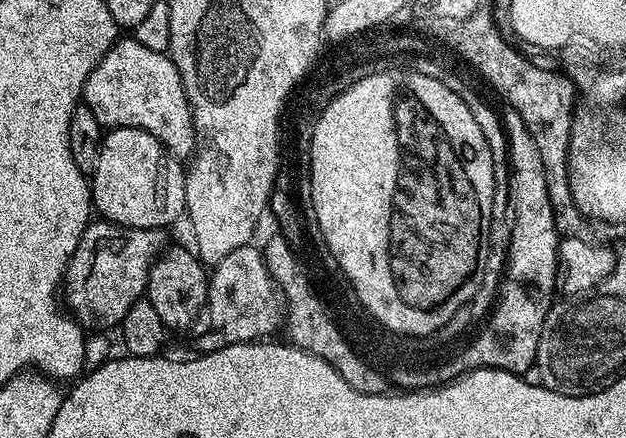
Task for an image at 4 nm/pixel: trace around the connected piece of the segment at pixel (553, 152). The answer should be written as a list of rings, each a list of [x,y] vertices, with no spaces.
[[[506,40],[493,48],[491,63],[481,65],[480,69],[485,69],[485,74],[480,76],[480,80],[489,84],[505,100],[508,108],[519,111],[519,119],[523,119],[527,131],[531,131],[531,139],[535,139],[535,147],[539,147],[539,159],[543,159],[549,196],[557,199],[560,193],[562,196],[569,192],[567,159],[575,112],[573,81],[553,69],[544,69],[528,61],[519,50],[510,47],[510,42]]]

